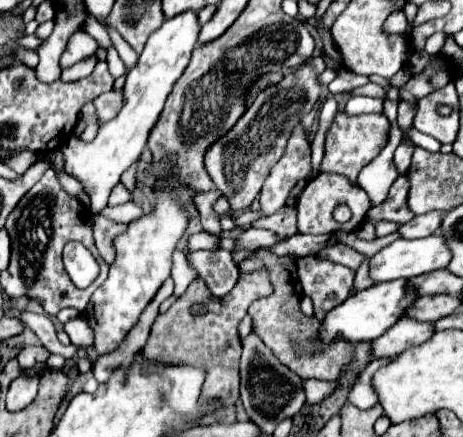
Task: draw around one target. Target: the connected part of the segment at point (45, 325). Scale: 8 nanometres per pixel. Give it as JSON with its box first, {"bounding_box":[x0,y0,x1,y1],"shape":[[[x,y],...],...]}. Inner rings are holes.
{"bounding_box":[20,311,79,359],"shape":[[[22,311],[20,316],[22,321],[35,332],[41,344],[51,353],[69,359],[78,352],[79,348],[75,345],[71,344],[69,347],[60,343],[53,320],[49,316],[26,311]]]}

